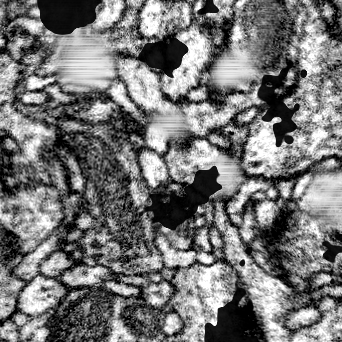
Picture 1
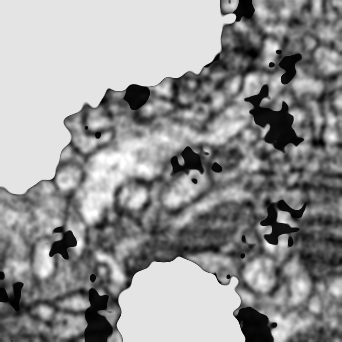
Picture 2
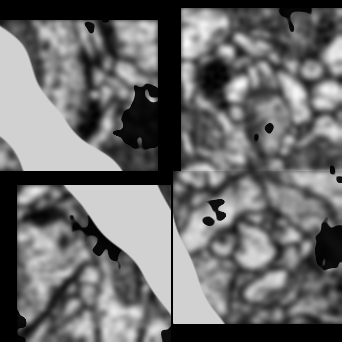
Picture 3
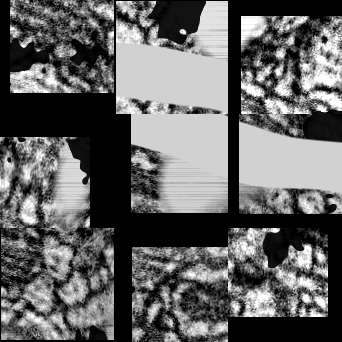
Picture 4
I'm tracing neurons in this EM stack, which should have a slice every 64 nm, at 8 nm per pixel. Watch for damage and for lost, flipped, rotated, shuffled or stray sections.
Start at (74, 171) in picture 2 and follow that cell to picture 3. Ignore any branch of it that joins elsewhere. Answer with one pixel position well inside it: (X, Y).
(223, 246)

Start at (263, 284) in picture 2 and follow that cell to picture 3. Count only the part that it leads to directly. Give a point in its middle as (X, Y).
(324, 94)

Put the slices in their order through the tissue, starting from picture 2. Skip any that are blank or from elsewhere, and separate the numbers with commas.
2, 4, 1, 3

